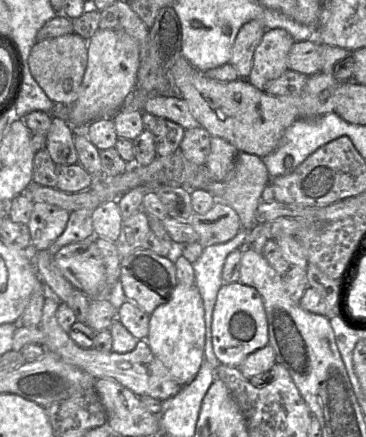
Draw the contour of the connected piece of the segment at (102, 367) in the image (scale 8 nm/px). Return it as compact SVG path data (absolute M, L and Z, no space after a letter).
M52 296L45 299L42 308L42 317L39 324L44 334L44 347L47 352L53 353L63 361L72 364L95 379L107 378L118 382L132 391L136 396L150 396L164 401L175 396L182 388L162 364L153 356L146 340L138 340L136 347L129 353L101 352L94 348L86 349L77 346L57 322L57 308L59 302Z

